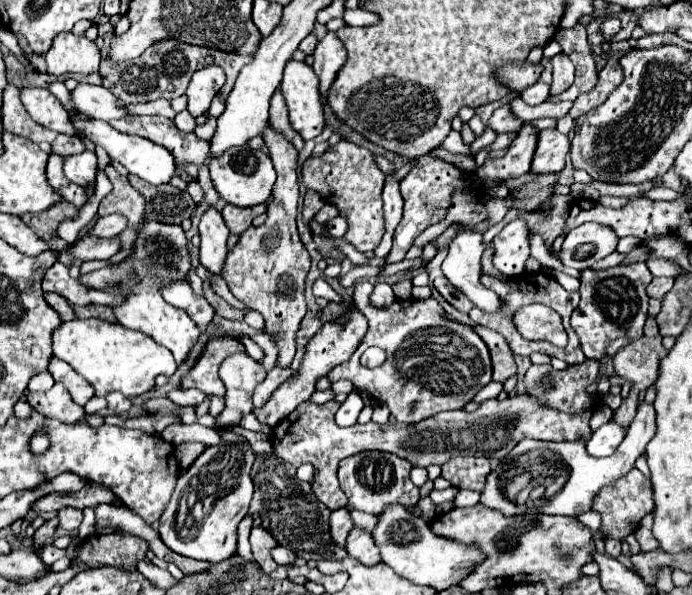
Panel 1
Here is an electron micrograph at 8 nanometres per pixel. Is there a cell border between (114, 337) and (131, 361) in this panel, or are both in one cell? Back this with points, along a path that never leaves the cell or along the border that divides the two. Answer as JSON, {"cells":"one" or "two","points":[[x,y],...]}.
{"cells":"one","points":[[125,352]]}

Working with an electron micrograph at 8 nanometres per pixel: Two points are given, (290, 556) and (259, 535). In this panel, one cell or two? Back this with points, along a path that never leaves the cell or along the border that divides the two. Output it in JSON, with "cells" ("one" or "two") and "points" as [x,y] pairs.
{"cells":"two","points":[[276,565],[275,560],[272,557],[272,550],[281,546]]}

